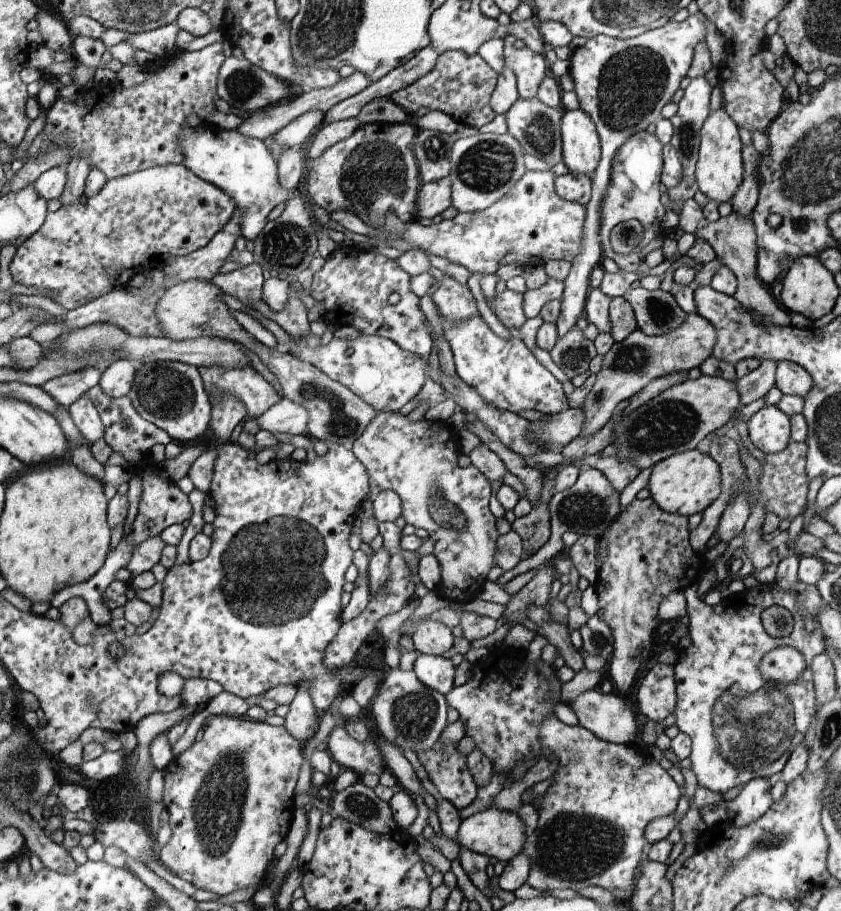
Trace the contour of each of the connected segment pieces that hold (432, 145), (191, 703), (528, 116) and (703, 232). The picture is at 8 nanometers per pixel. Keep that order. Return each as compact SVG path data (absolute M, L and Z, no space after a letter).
M465 125L459 126L454 137L439 131L420 130L417 139L414 140L414 153L417 154L418 165L420 165L422 183L427 184L447 178L451 172L449 159L452 146L458 139L477 133L478 128Z
M200 677L184 680L184 686L179 694L181 697L181 705L185 705L195 712L200 713L206 709L208 702L219 693L222 688L218 682L211 679L203 679Z
M537 98L522 99L517 102L506 113L508 133L520 144L525 153L544 161L553 167L563 162L561 142L561 116L563 110L558 110L542 105Z
M733 212L717 222L704 221L694 232L696 238L704 239L714 249L717 260L732 270L737 279L737 292L734 297L741 302L750 314L759 321L773 323L779 327L791 327L793 314L784 307L778 306L773 298L770 289L761 283L757 274L757 245L756 234L751 216L738 217Z

